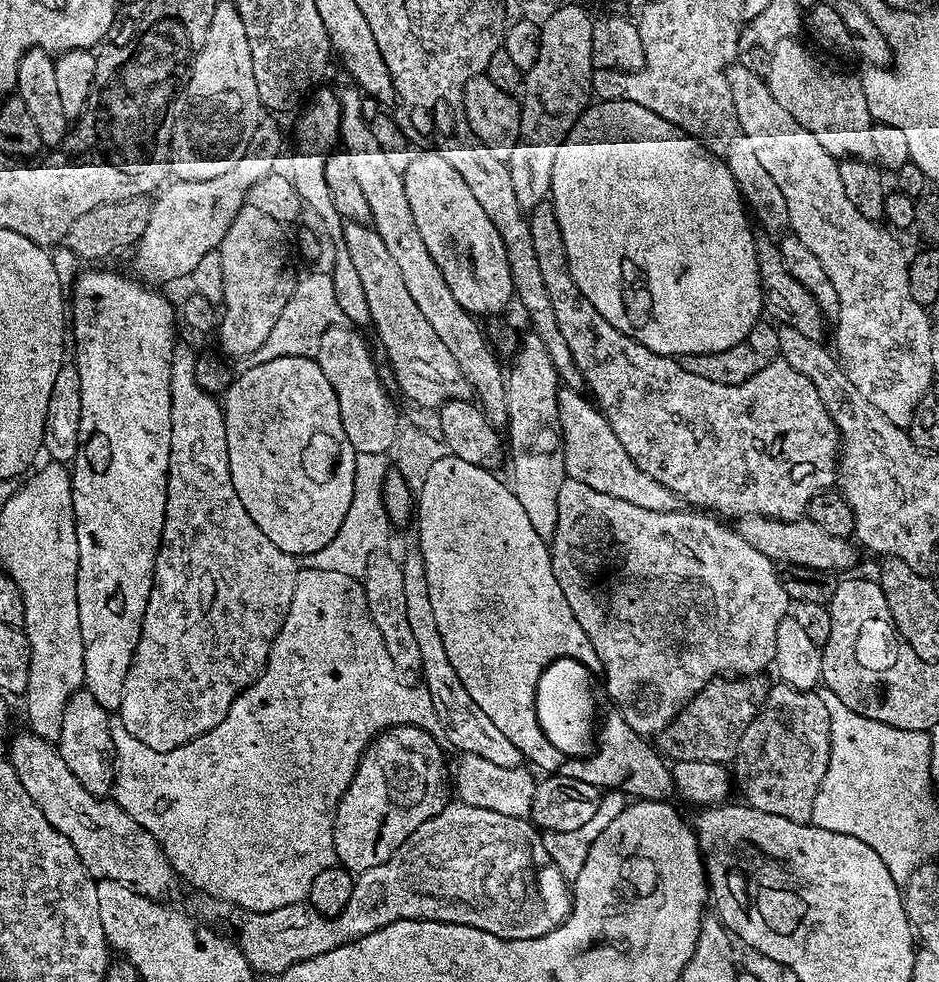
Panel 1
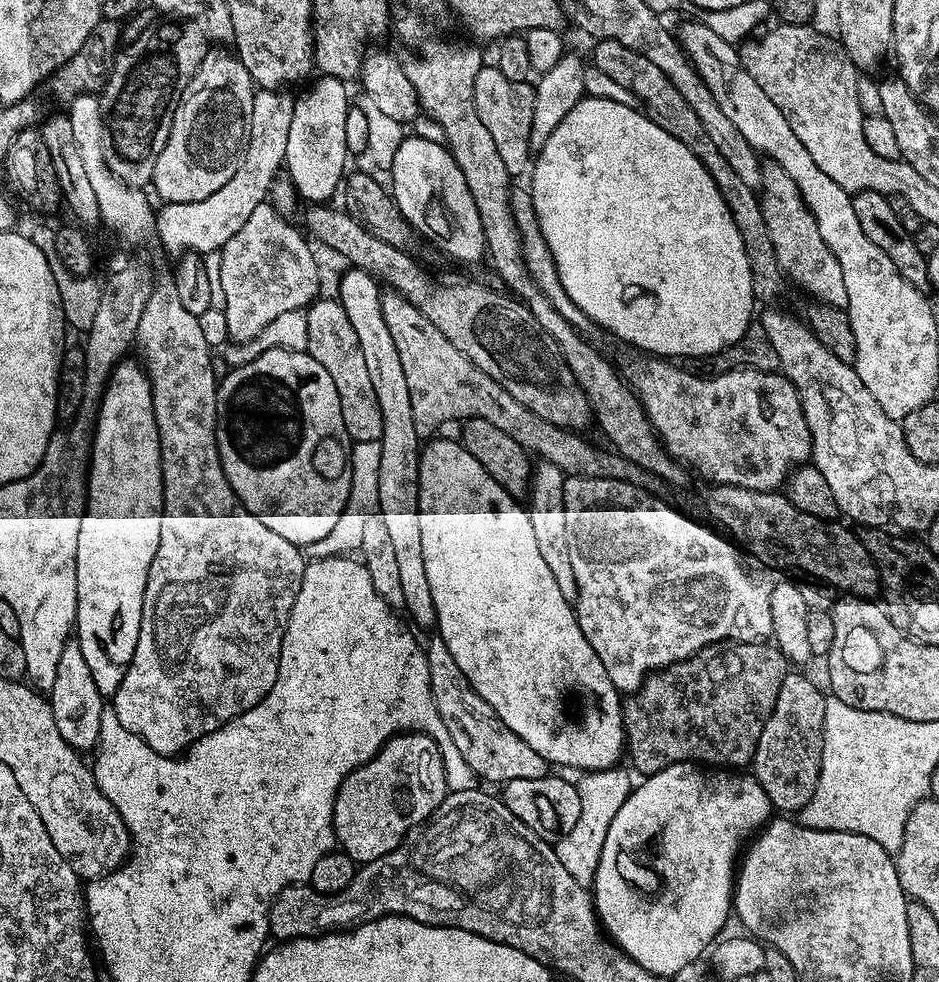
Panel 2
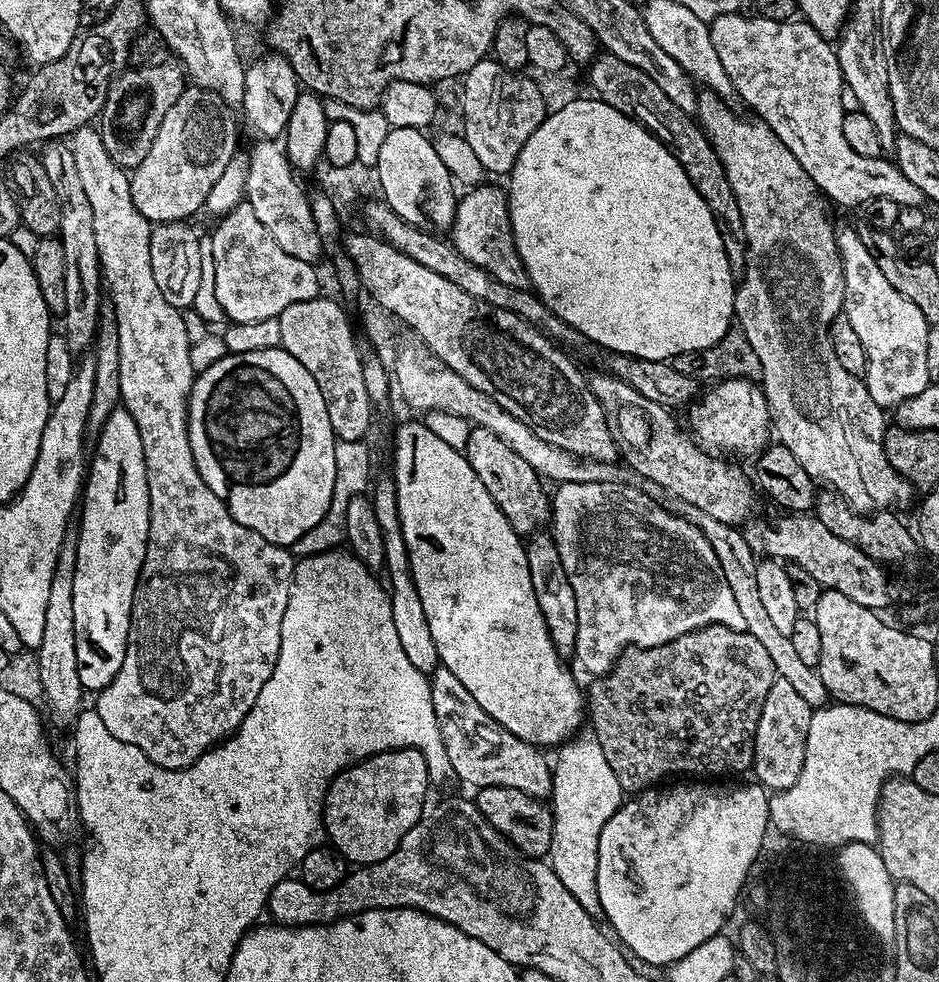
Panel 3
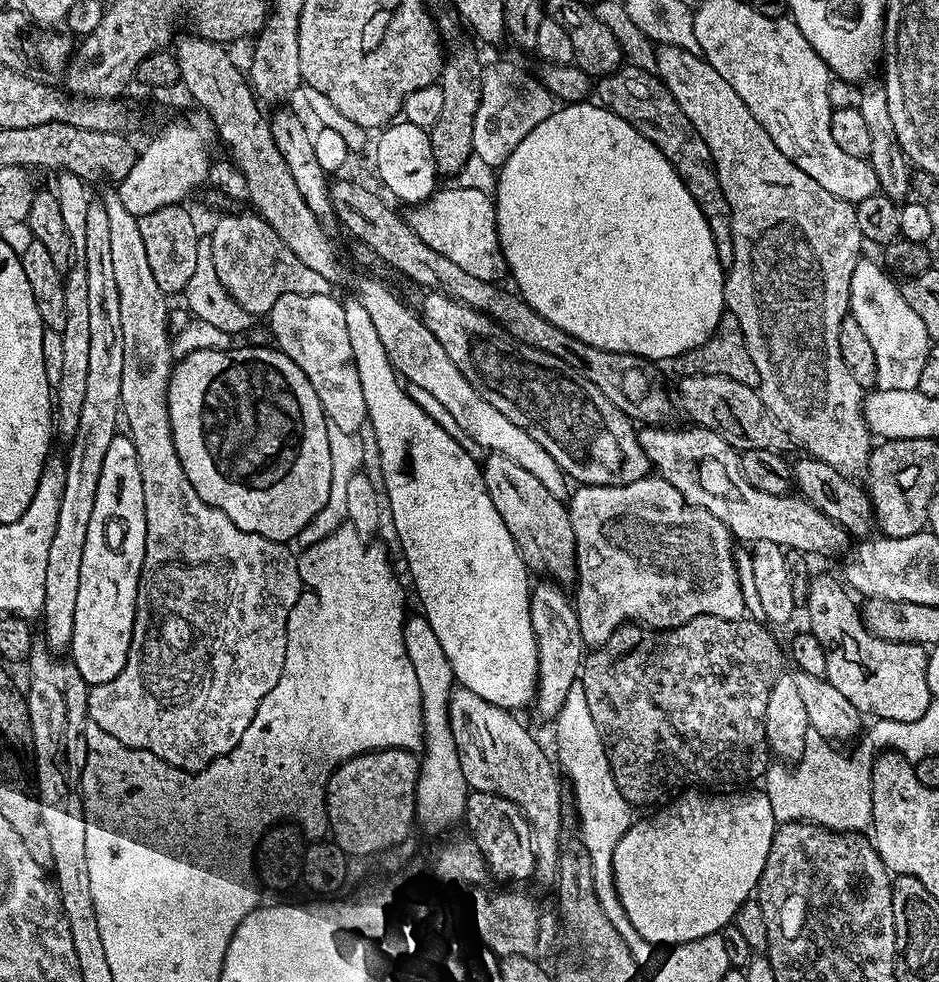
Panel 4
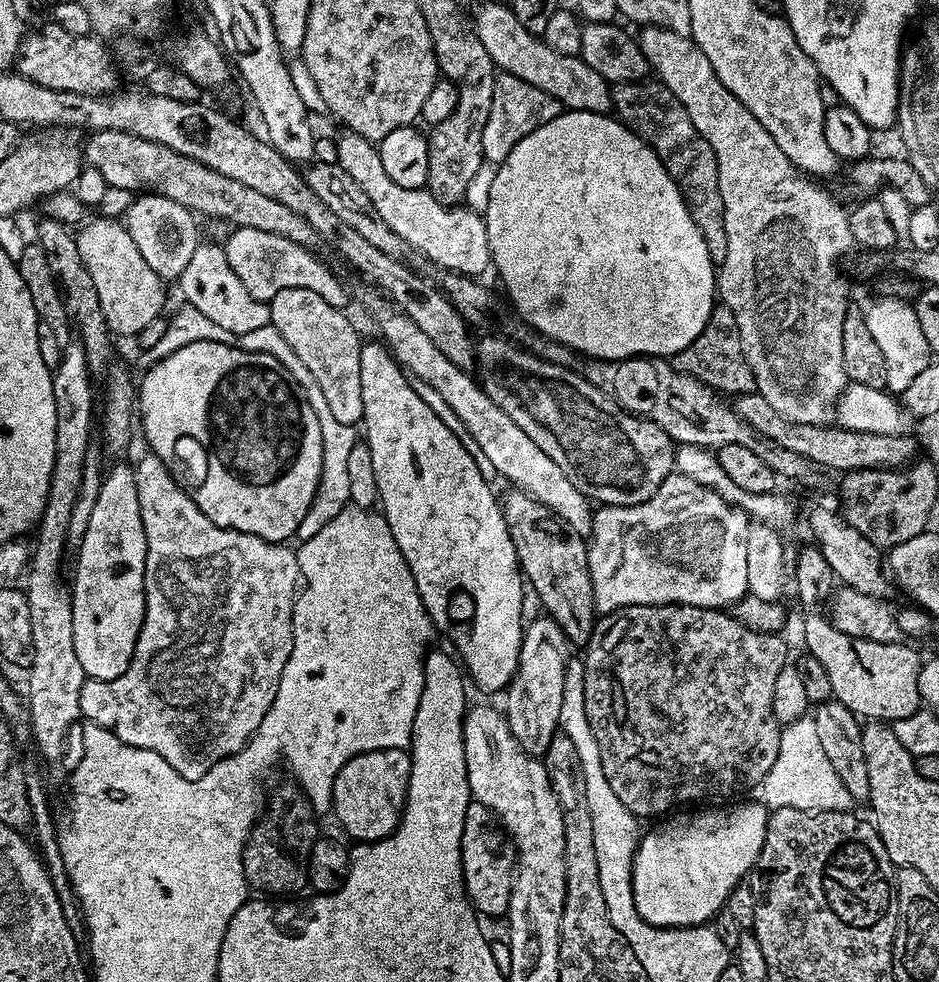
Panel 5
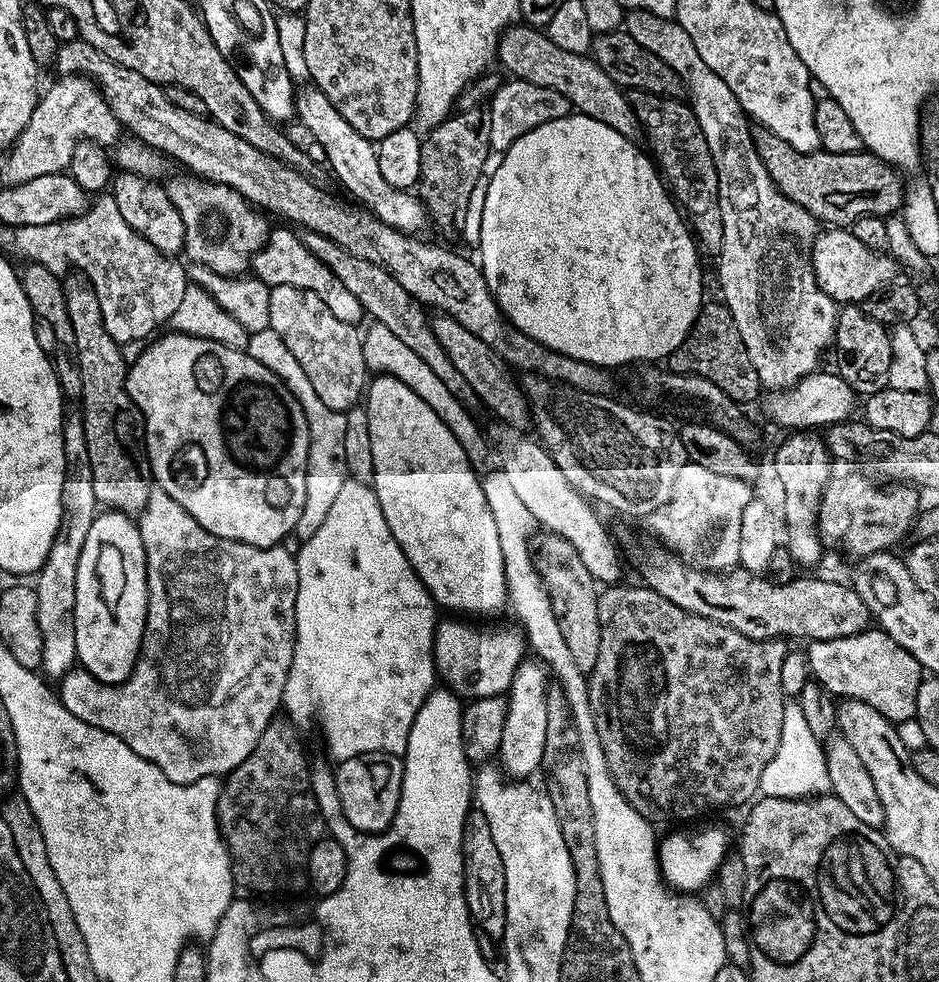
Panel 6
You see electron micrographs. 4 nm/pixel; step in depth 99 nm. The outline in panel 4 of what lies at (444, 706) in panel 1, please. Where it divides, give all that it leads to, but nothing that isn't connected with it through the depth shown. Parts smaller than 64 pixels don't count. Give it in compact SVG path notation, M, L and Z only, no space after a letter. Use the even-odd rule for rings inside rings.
M459 686L453 688L448 709L450 730L454 730L454 746L458 750L458 762L462 762L462 774L466 774L469 789L473 792L493 792L502 798L510 798L510 802L523 810L524 816L532 825L532 845L536 855L535 875L540 875L548 882L555 881L562 835L560 819L564 816L564 796L560 793L561 777L558 775L557 765L550 756L548 761L543 746L524 729L523 722L516 717L519 715L486 702L486 698L478 698L474 690Z

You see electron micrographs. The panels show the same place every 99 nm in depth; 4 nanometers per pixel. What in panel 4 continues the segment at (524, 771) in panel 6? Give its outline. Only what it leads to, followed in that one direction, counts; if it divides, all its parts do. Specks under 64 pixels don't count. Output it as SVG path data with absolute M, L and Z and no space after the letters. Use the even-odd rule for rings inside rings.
M543 582L532 588L530 598L530 622L534 626L536 645L538 646L538 678L536 679L536 698L534 709L542 719L555 721L570 686L577 683L582 671L586 645L582 630L578 626L576 605L563 587L555 582Z

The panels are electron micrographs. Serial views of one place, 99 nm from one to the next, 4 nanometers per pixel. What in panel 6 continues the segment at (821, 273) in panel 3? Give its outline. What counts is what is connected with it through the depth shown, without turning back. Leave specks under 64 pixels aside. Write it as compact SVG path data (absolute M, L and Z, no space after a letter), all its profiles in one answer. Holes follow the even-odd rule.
M629 11L623 19L622 28L630 34L630 38L634 38L634 42L638 42L638 46L646 46L650 54L658 54L658 58L662 58L662 62L666 62L666 66L678 74L681 85L685 89L688 87L692 95L692 113L698 118L698 126L702 126L706 146L710 146L718 174L718 198L724 235L718 257L719 295L738 326L738 334L742 334L746 354L750 354L750 362L754 362L754 370L758 370L761 385L768 390L793 388L798 381L821 367L820 355L827 348L829 351L836 339L838 305L818 286L812 265L812 247L818 235L818 221L802 210L798 202L786 198L778 186L774 186L770 174L766 174L766 166L762 166L762 158L756 149L754 128L749 117L744 114L744 107L738 98L734 98L730 86L726 86L726 82L722 82L722 78L718 78L718 74L714 74L706 62L702 62L690 34L686 34L686 30L682 30L675 19L658 18L649 12Z

